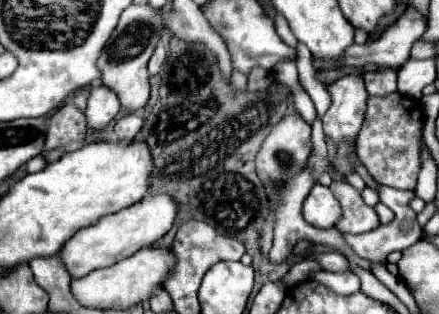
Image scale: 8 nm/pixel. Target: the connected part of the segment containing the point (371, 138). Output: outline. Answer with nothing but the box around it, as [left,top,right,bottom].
[357,93,423,189]

